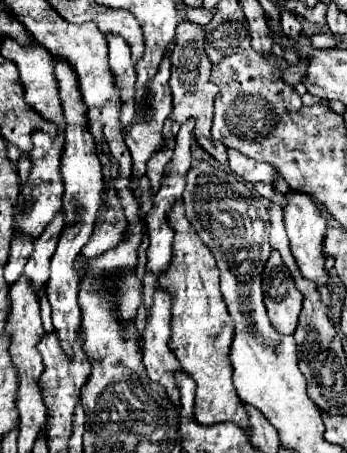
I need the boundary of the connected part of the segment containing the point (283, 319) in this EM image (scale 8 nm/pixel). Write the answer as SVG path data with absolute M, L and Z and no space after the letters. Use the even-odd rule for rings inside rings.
M277 249L271 251L261 277L263 277L263 295L269 321L279 333L293 335L303 295L295 287L291 271L283 265L283 259L277 253Z

